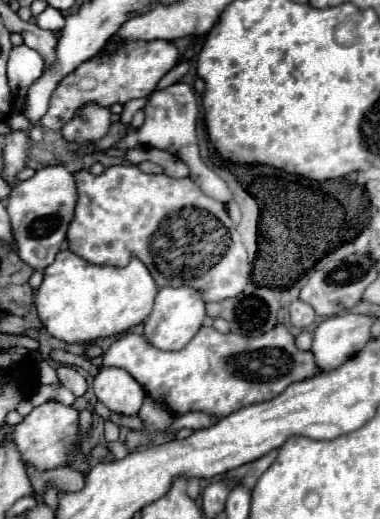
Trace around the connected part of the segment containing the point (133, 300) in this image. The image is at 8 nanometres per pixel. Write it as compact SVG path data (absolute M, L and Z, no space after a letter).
M65 249L45 269L43 283L35 295L35 307L43 327L53 337L67 343L89 343L97 337L125 333L143 323L153 309L157 291L149 269L139 259L131 259L125 267L93 265Z

